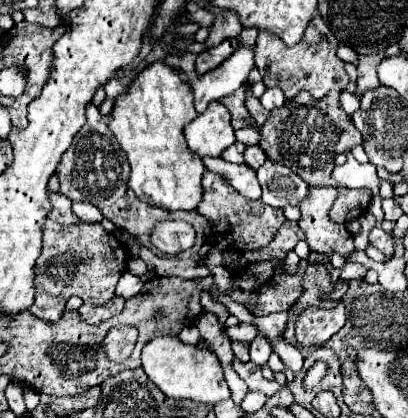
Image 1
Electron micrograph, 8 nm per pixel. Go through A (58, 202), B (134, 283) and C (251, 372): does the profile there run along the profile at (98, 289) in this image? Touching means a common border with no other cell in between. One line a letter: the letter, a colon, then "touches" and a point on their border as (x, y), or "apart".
A: touches (63, 224)
B: touches (117, 282)
C: apart

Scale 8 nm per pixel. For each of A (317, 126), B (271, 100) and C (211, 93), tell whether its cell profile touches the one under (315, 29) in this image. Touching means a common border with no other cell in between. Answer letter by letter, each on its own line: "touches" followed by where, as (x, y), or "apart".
A: touches (312, 95)
B: touches (279, 89)
C: touches (253, 56)

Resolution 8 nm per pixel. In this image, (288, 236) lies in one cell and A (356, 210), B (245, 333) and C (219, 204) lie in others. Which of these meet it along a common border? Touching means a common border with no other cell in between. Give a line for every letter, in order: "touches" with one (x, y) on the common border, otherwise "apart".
A: apart
B: apart
C: touches (269, 242)

